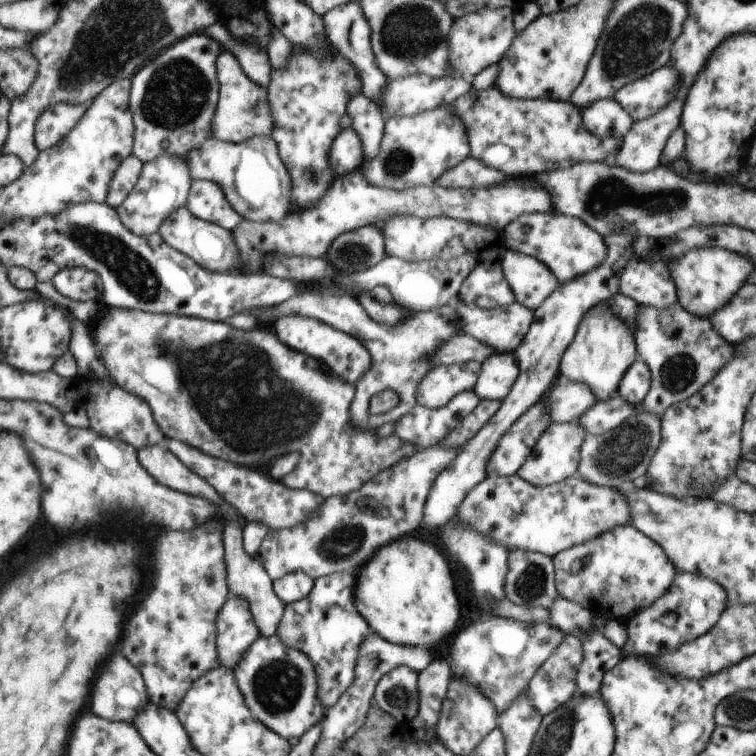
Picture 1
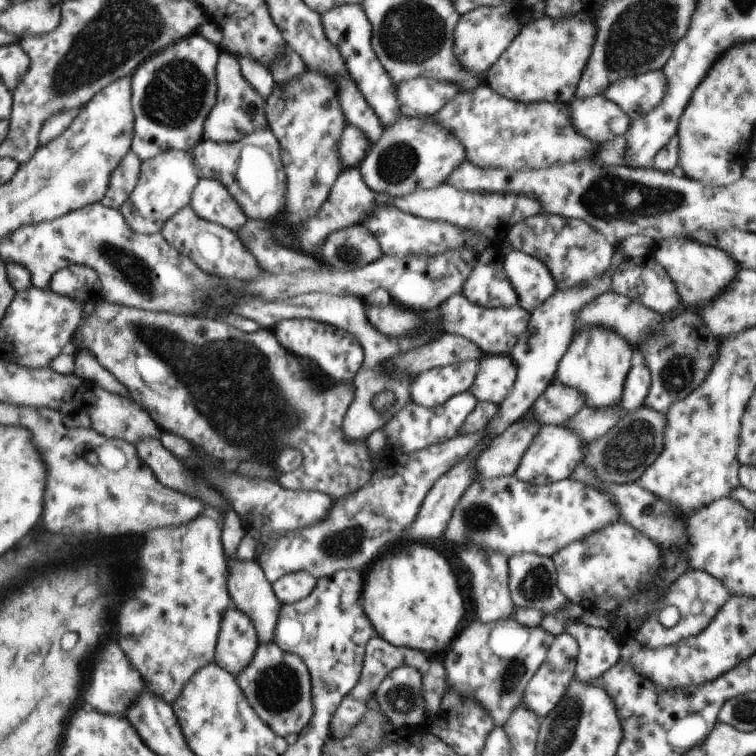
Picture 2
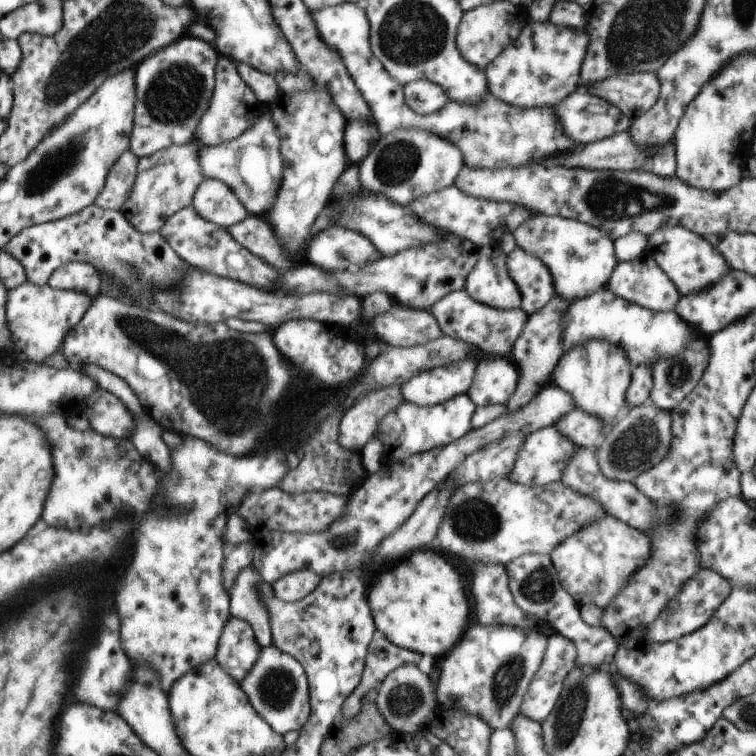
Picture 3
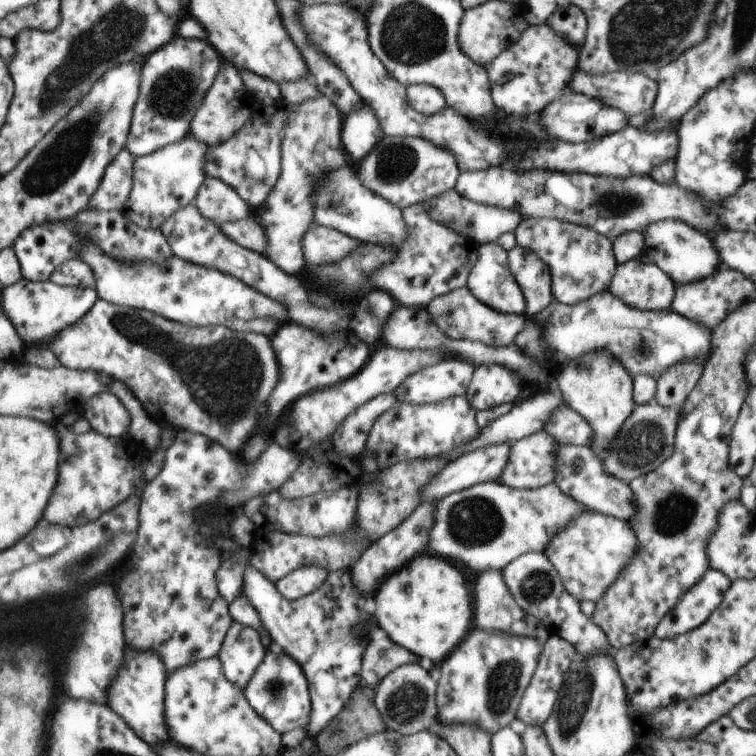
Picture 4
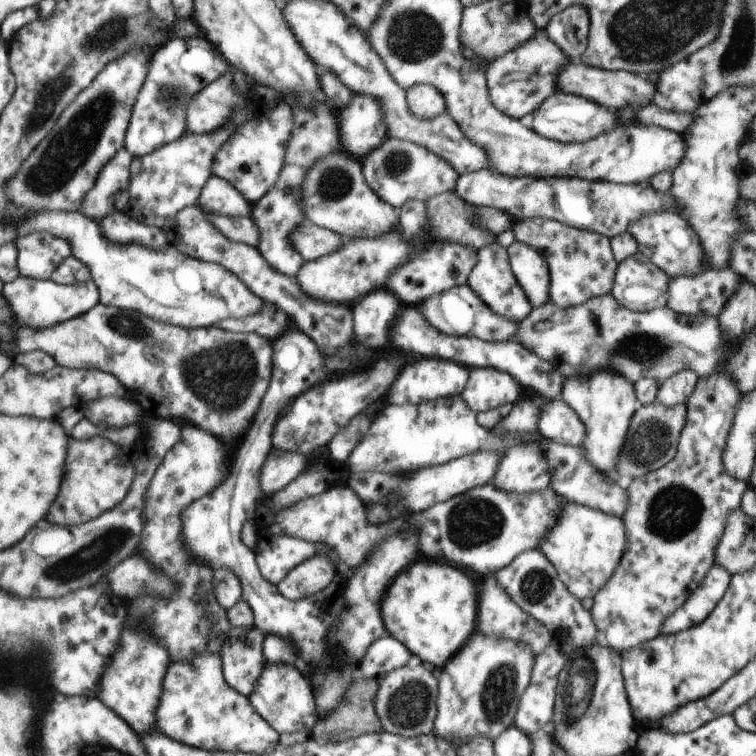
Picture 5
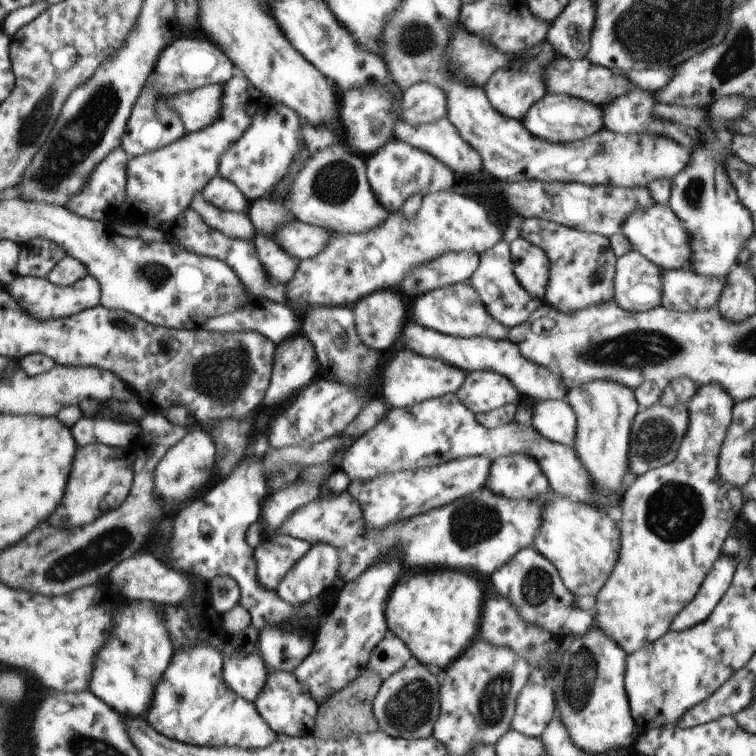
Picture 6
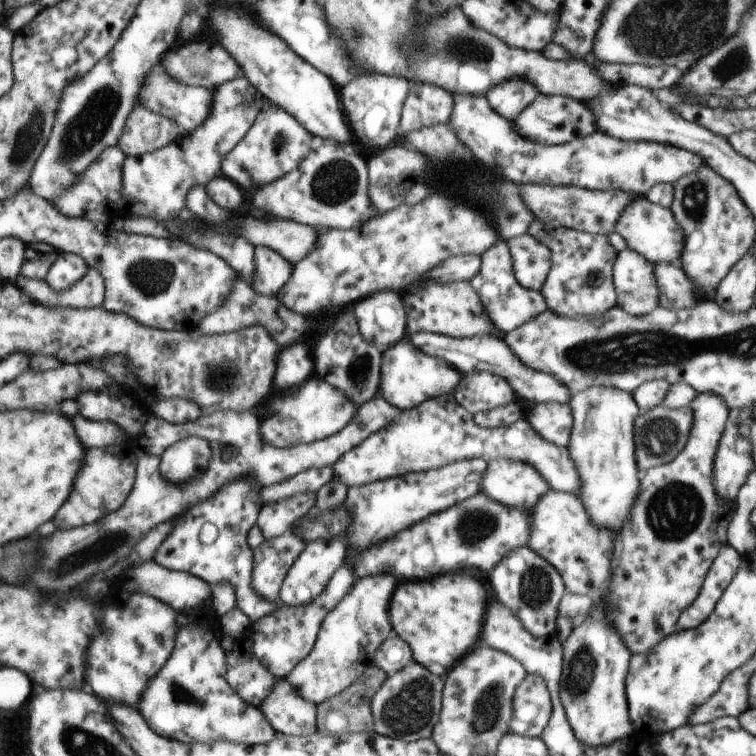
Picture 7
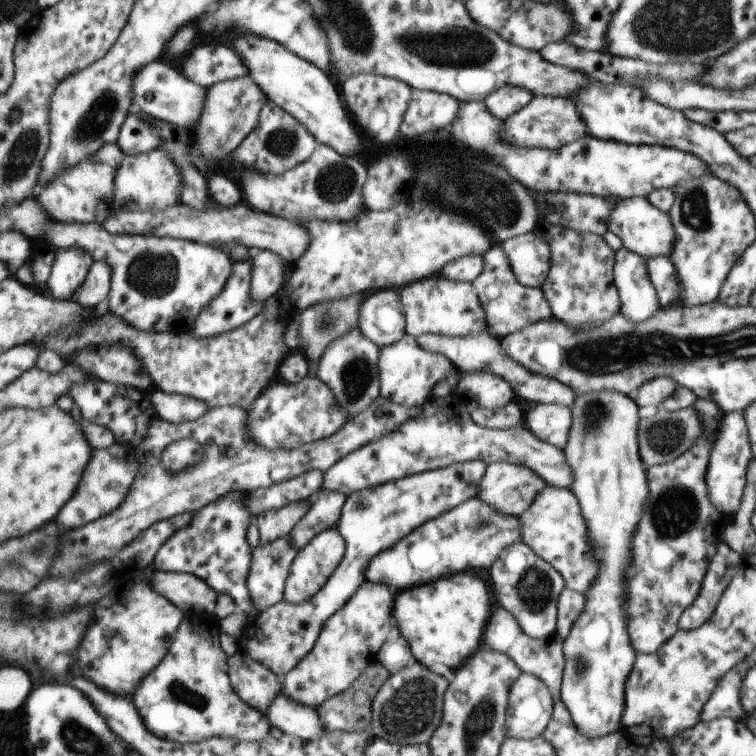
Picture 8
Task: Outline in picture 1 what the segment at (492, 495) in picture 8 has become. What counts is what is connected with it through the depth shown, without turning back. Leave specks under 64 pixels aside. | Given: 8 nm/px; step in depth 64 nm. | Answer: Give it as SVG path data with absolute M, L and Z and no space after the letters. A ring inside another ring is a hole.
M578 420L570 423L551 423L540 436L523 466L518 470L517 476L535 486L557 484L578 476L577 469L585 436L586 432Z

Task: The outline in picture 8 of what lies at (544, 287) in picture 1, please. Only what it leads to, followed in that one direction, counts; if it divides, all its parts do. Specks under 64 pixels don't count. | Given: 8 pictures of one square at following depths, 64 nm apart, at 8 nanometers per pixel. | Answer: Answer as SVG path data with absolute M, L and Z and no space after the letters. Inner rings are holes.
M528 232L506 240L501 248L520 284L529 288L541 288L544 285L550 269L551 251L542 237Z

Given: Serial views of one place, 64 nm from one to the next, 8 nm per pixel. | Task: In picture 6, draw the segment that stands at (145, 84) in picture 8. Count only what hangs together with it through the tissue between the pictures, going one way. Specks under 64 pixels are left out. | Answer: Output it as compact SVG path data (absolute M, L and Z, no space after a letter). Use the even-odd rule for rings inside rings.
M226 83L210 84L192 92L178 92L170 96L162 94L158 100L180 116L186 133L198 132L208 128L222 114L224 86Z

